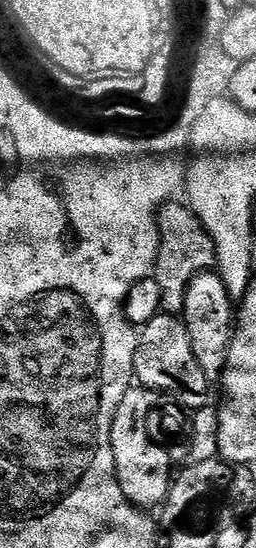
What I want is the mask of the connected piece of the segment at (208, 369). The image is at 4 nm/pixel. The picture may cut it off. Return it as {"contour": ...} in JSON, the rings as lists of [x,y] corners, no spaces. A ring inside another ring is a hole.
{"contour":[[[205,270],[191,280],[191,284],[185,293],[183,325],[187,328],[187,336],[191,336],[191,352],[195,352],[195,360],[199,364],[202,375],[206,379],[220,379],[224,375],[226,366],[229,365],[229,345],[235,329],[235,306],[229,297],[223,280],[213,270]]]}

